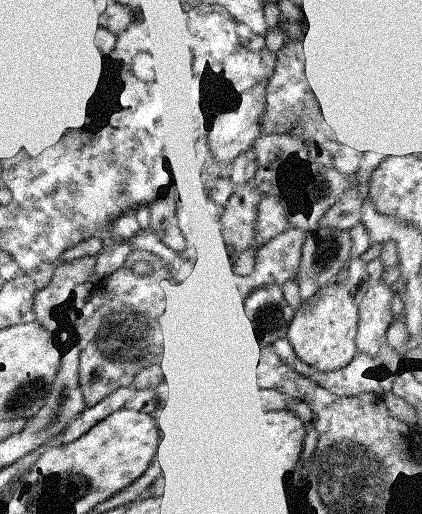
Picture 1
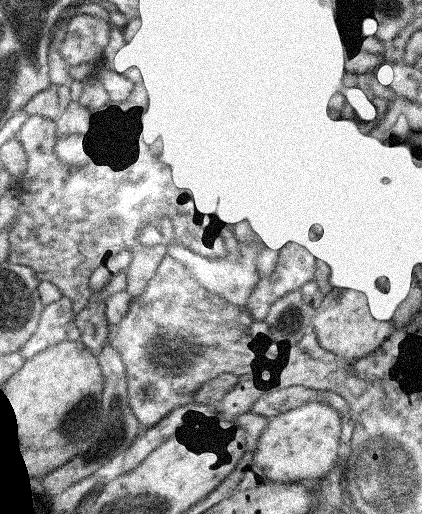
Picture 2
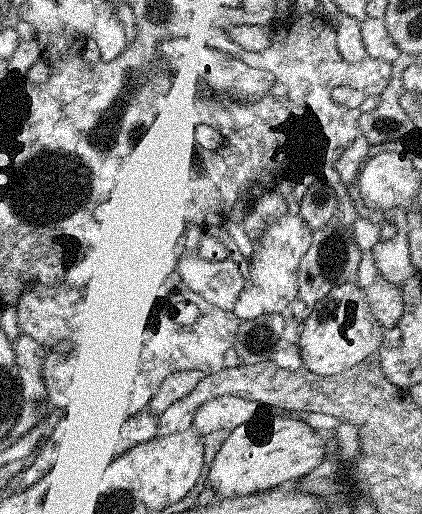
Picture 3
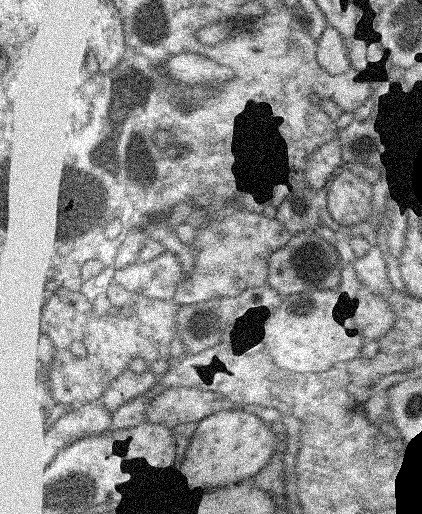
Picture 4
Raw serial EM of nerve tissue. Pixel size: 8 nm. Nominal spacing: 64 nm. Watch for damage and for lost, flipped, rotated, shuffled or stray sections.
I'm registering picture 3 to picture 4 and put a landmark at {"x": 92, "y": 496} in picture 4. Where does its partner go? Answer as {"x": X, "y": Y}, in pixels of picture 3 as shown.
{"x": 132, "y": 511}

